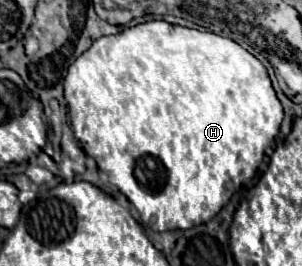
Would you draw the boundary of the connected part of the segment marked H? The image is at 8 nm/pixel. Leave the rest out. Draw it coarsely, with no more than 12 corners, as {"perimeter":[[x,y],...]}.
{"perimeter":[[164,20],[68,68],[74,136],[156,232],[274,152],[256,56]]}

